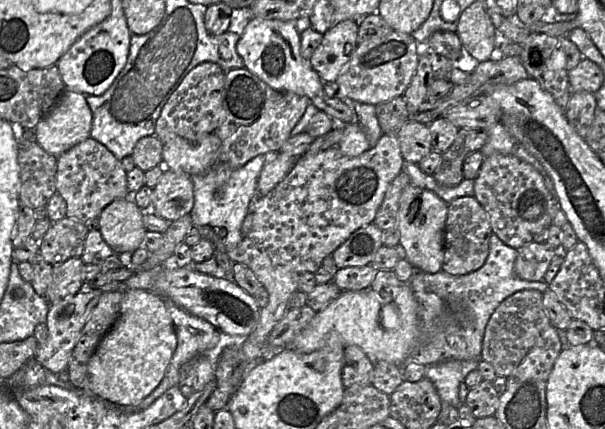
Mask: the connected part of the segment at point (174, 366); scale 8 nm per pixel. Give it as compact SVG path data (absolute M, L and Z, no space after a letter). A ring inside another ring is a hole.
M163 297L166 300L167 309L171 315L176 336L177 347L172 356L172 359L166 369L165 375L158 386L150 393L151 396L145 397L141 402L135 405L127 405L126 407L133 407L134 411L141 411L150 406L158 397L160 397L167 389L172 386L178 385L181 381L182 368L195 359L199 354L214 348L220 341L221 332L216 329L211 323L203 318L195 316L182 307L175 304L167 297Z

